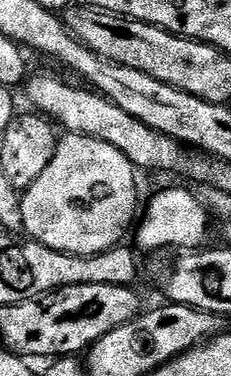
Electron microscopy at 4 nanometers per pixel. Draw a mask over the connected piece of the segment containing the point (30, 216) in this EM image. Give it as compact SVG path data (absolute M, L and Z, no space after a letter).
M65 132L56 142L56 154L54 159L50 159L50 167L46 167L46 171L42 171L42 175L38 175L38 179L29 189L23 190L20 206L24 220L24 233L31 240L42 243L54 251L62 251L79 257L93 257L95 253L105 253L108 249L117 248L123 242L120 240L123 239L124 232L128 228L130 228L129 230L133 228L138 217L138 209L136 213L136 176L138 176L136 166L130 163L130 159L126 159L126 155L122 155L122 151L118 151L118 147L110 147L110 143L102 143L93 137L83 137L81 133Z

